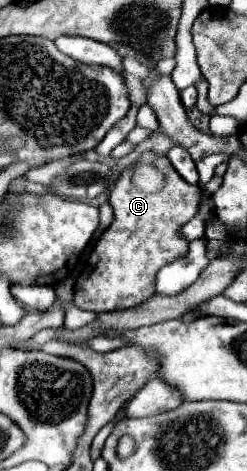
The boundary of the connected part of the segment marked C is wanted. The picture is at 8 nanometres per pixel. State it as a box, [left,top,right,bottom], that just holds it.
[73,151,201,313]

